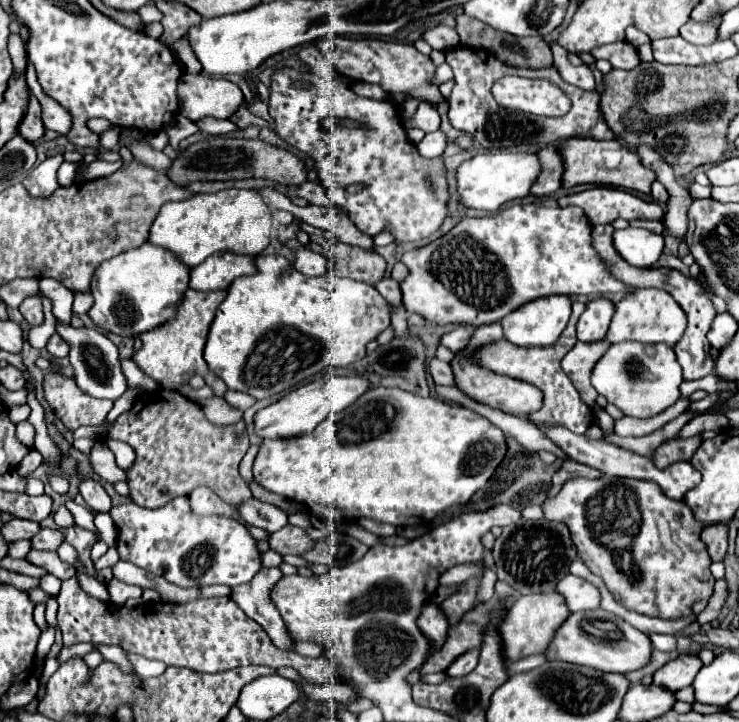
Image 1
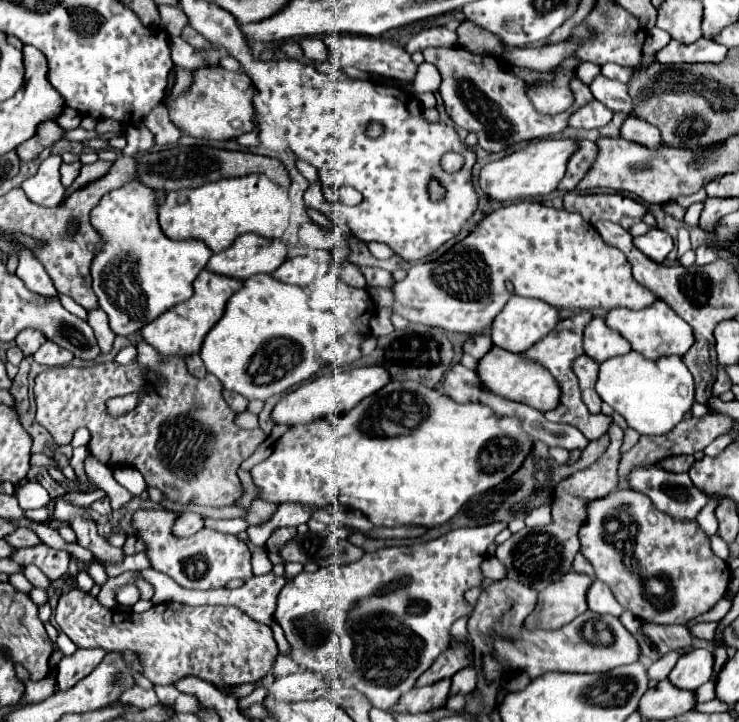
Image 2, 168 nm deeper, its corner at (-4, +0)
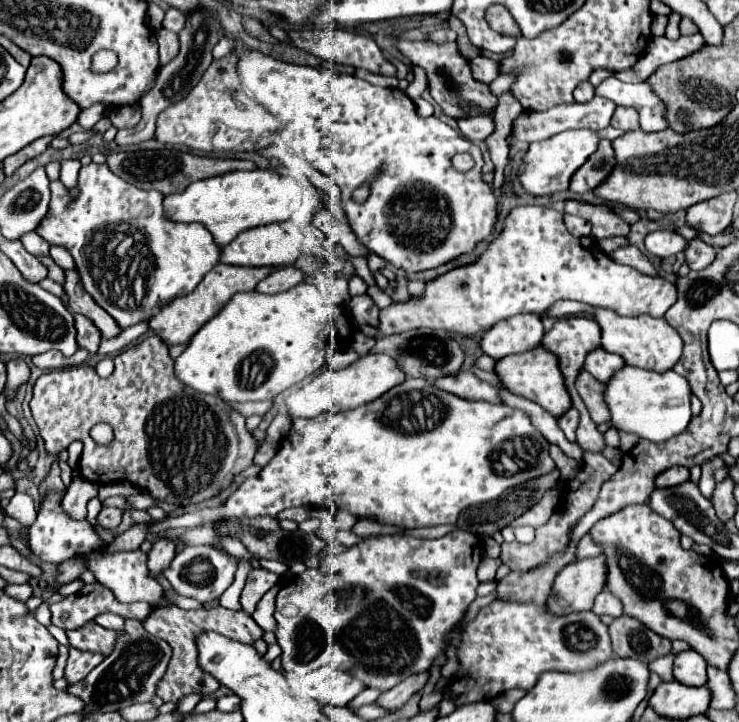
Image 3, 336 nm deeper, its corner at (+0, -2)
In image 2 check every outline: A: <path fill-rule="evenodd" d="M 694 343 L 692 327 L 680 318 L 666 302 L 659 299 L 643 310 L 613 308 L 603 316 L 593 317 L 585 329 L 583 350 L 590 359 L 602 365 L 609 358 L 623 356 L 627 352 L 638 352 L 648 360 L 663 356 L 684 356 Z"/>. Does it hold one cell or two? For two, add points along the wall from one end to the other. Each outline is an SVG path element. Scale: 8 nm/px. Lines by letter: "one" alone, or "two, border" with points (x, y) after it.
A: two, border (603, 316), (603, 321), (626, 340), (631, 350)

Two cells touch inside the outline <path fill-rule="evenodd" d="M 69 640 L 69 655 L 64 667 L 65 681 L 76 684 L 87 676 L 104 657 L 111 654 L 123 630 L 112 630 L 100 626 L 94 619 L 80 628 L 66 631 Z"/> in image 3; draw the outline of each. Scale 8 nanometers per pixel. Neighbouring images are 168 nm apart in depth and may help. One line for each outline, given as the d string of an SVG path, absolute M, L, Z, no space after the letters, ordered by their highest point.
M94 619L89 620L80 628L66 631L69 647L77 650L94 652L108 656L118 638L123 635L123 630L112 630L100 626Z
M69 647L63 678L69 685L76 684L98 666L104 657L100 653L86 652Z

